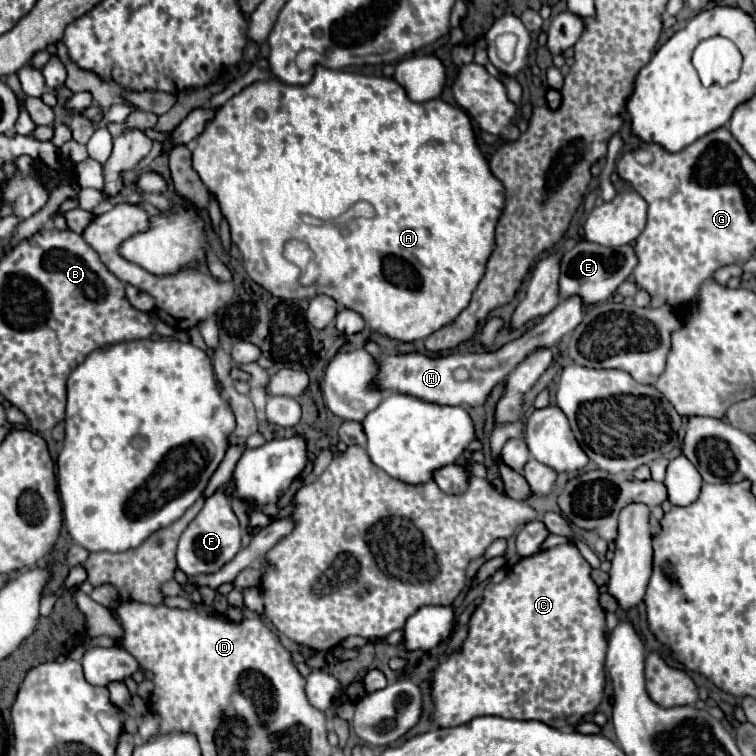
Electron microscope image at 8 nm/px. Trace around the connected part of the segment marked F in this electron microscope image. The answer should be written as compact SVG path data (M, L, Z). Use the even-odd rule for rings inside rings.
M218 489L210 499L206 499L204 509L180 535L176 551L178 569L182 569L190 577L200 573L216 573L238 551L240 551L240 523L230 507L230 499L224 495L224 489Z

